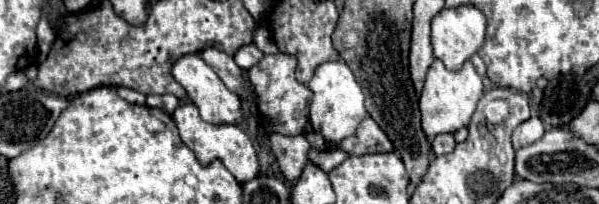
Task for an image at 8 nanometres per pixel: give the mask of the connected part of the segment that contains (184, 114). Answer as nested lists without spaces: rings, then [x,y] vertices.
[[[192,103],[180,105],[174,111],[172,119],[176,121],[176,127],[180,131],[182,141],[196,153],[196,159],[200,161],[200,165],[208,165],[208,163],[214,163],[216,159],[220,159],[224,163],[224,167],[236,177],[238,183],[246,183],[248,179],[254,179],[258,175],[260,163],[258,163],[254,145],[240,127],[234,127],[234,125],[220,125],[220,127],[210,125],[210,123],[200,119],[198,109]]]

